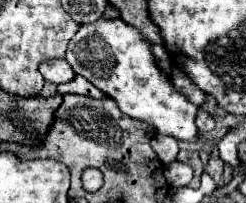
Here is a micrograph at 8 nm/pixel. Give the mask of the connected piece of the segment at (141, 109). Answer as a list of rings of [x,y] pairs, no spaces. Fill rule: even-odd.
[[[119,16],[99,18],[93,24],[79,26],[77,34],[67,44],[65,60],[75,74],[87,78],[103,94],[113,98],[123,114],[147,122],[155,126],[159,134],[173,136],[179,142],[199,140],[199,130],[195,126],[199,108],[191,104],[179,90],[175,90],[173,82],[157,66],[151,54],[151,42]]]

